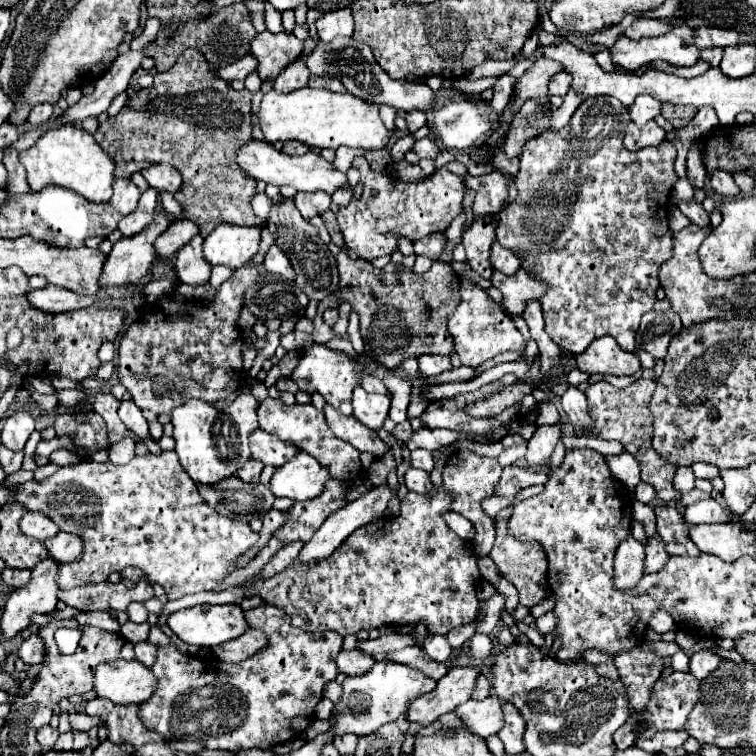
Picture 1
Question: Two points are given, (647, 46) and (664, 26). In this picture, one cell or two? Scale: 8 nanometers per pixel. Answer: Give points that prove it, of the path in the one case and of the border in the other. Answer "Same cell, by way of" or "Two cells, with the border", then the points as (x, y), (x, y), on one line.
Two cells, with the border (623, 34), (633, 40), (638, 40), (642, 37), (659, 37), (671, 31), (673, 26)

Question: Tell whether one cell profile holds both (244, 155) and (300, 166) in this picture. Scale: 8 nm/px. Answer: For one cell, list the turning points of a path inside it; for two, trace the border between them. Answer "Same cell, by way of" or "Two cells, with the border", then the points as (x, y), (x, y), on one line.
Same cell, by way of (268, 167)

